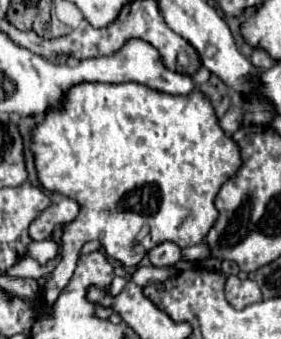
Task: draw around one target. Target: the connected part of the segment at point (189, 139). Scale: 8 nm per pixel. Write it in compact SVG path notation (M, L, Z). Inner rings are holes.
M80 83L72 87L62 107L48 111L44 123L34 131L32 151L44 189L62 193L80 203L80 215L62 229L60 263L44 283L46 315L50 315L54 301L68 285L80 249L88 241L100 241L106 255L120 261L124 267L138 265L152 247L164 241L178 243L180 247L198 245L218 219L214 195L218 195L222 183L242 167L238 143L222 131L210 99L202 91L168 95L140 83ZM144 225L150 227L150 233L136 243L136 235Z

